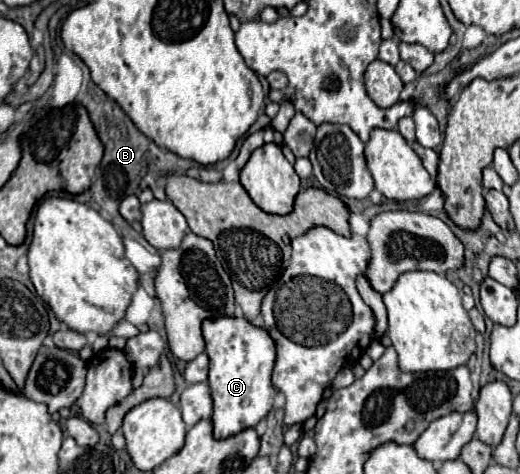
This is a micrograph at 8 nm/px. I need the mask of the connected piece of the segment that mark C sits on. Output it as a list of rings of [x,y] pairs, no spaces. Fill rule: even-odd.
[[[217,318],[203,322],[203,336],[209,356],[209,386],[213,396],[213,436],[225,440],[247,428],[257,426],[273,406],[277,394],[271,372],[275,346],[263,328],[249,324],[245,318]]]

